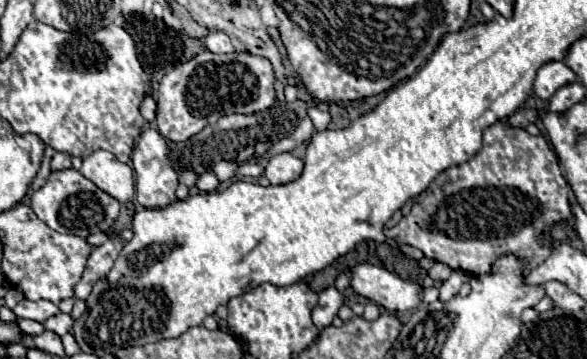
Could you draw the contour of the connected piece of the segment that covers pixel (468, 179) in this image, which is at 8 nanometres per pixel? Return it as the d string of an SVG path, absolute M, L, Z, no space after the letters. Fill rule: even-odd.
M495 122L491 128L487 128L487 132L483 132L483 148L481 152L477 152L469 162L465 164L459 164L459 166L453 166L453 168L447 168L443 170L433 182L431 186L419 194L415 198L415 204L411 208L411 214L403 216L403 220L395 226L395 228L389 228L385 230L385 234L393 240L397 240L399 244L409 244L409 246L415 246L419 248L427 258L435 260L435 262L443 262L447 264L449 268L453 270L463 270L471 276L481 276L481 274L487 274L491 272L491 266L495 264L495 260L499 260L499 256L503 254L513 254L513 256L519 256L519 260L525 262L525 270L523 274L527 276L535 266L539 266L543 260L547 260L547 256L551 254L553 250L553 244L547 244L547 240L539 240L539 236L543 236L543 232L547 232L547 228L551 228L551 224L555 224L555 220L571 220L571 204L569 204L569 186L567 186L567 180L563 178L561 170L559 170L559 162L557 162L557 156L555 152L549 148L545 136L531 136L527 130L523 128L509 128L505 126L503 122Z

